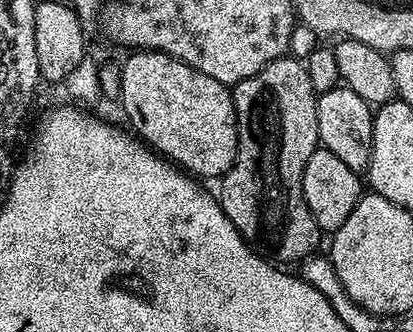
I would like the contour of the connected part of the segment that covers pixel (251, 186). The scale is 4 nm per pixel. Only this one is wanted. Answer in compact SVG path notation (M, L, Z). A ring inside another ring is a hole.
M292 57L271 61L266 67L259 69L259 73L232 84L231 90L238 118L237 156L229 172L219 180L219 202L223 213L245 238L246 243L264 249L274 260L282 264L304 261L316 252L313 250L320 245L323 238L320 225L315 221L315 217L311 217L311 209L307 209L305 198L301 196L303 169L311 153L319 146L318 92L313 90L304 62ZM256 103L274 103L281 119L245 119L256 113Z

